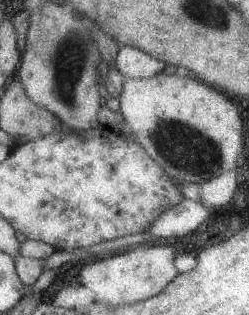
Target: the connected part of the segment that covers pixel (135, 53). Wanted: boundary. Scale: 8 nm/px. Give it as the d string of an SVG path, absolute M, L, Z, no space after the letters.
M121 47L116 67L125 79L147 79L160 74L166 64L134 47Z

